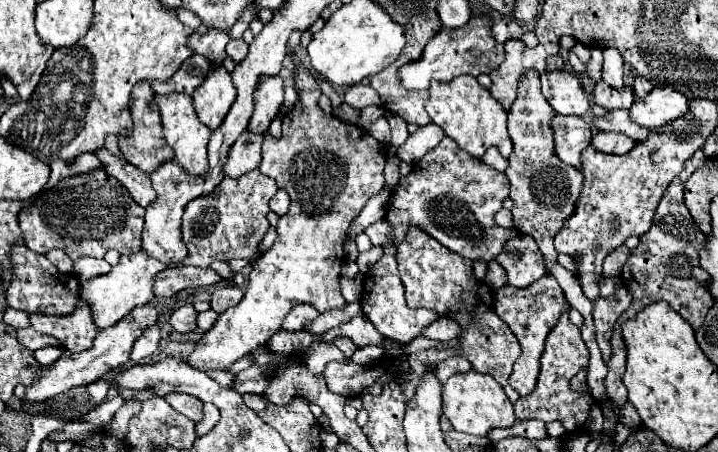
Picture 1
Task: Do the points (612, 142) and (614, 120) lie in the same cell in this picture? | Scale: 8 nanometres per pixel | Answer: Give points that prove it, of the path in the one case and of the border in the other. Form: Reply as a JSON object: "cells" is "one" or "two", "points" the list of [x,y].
{"cells":"two","points":[[593,131],[624,133],[625,135],[628,135],[629,137],[635,139],[637,143]]}

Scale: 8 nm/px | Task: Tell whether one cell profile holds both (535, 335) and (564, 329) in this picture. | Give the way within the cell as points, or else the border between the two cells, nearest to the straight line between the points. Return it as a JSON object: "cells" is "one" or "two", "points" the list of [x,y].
{"cells":"two","points":[[521,397],[531,393],[537,386],[540,360],[545,348],[547,335],[559,320],[568,302]]}

